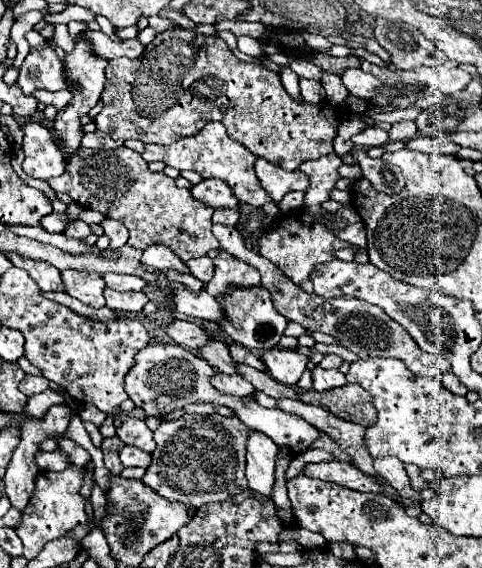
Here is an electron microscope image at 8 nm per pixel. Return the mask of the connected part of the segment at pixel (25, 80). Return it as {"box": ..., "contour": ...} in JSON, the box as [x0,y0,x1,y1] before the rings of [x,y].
{"box":[18,43,68,95],"contour":[[[46,43],[42,49],[30,49],[24,65],[20,69],[18,87],[24,95],[32,95],[38,89],[46,91],[62,91],[68,89],[62,61]]]}

